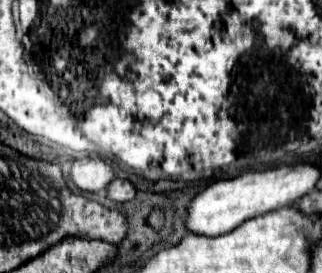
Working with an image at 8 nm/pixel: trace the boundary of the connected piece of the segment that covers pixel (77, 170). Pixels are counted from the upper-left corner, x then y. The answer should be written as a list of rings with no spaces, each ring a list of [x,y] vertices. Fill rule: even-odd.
[[[86,155],[74,161],[72,165],[72,179],[82,191],[102,191],[114,179],[112,165],[96,155]]]

